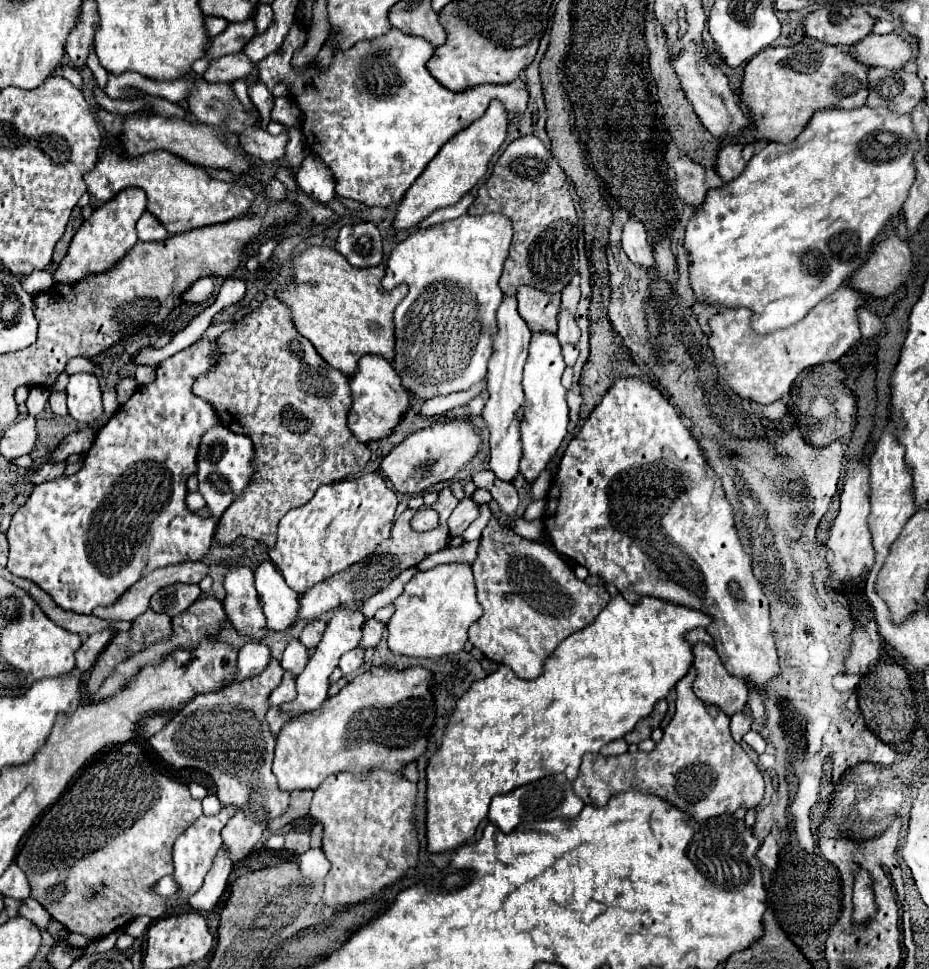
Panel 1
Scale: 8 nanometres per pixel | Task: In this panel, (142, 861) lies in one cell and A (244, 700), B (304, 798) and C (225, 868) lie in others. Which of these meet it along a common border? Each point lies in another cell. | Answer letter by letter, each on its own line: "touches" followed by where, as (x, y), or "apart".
A: touches (150, 747)
B: apart
C: apart

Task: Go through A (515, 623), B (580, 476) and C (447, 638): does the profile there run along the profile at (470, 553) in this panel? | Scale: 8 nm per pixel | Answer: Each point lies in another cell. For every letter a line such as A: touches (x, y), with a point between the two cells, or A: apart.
A: touches (477, 550)
B: apart
C: touches (445, 563)

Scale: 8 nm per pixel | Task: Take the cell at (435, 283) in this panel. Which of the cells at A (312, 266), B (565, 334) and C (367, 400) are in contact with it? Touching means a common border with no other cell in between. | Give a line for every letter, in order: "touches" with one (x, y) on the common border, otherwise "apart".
A: touches (394, 330)
B: apart
C: touches (402, 382)

